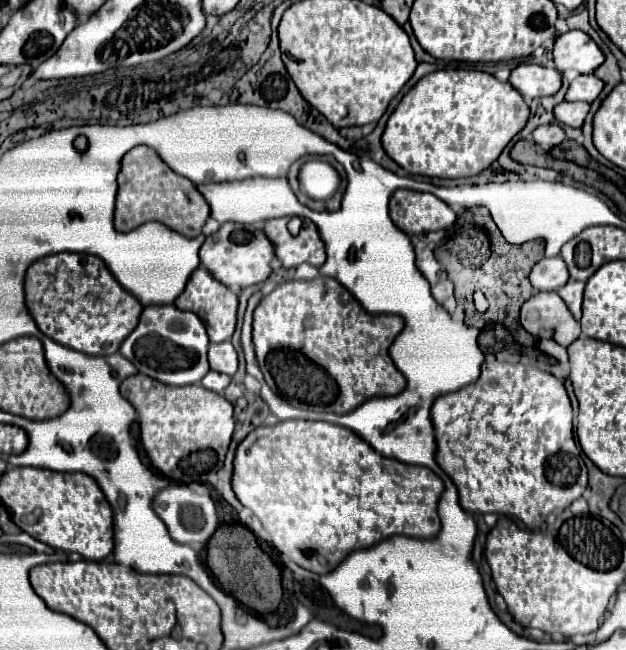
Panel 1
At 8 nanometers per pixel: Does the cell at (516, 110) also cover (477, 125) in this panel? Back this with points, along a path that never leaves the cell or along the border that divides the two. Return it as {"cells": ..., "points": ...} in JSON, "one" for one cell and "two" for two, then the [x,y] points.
{"cells":"one","points":[[508,117],[496,121]]}

